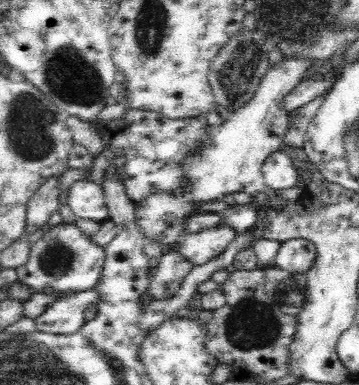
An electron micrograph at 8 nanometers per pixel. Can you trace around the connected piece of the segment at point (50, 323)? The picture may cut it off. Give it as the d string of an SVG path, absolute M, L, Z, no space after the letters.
M94 289L65 294L47 307L39 317L35 317L36 331L55 335L78 332L86 323L84 309L87 305L94 305L96 299Z

